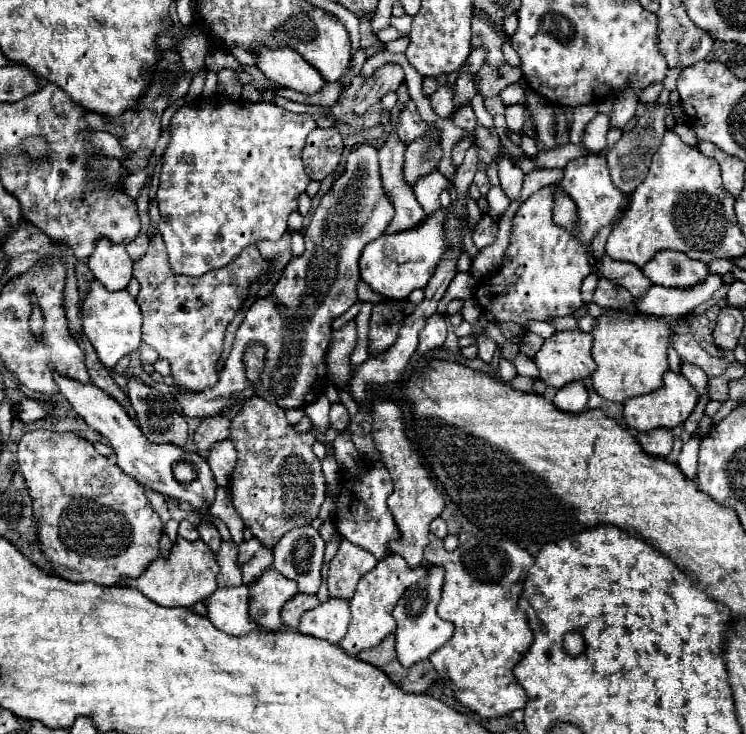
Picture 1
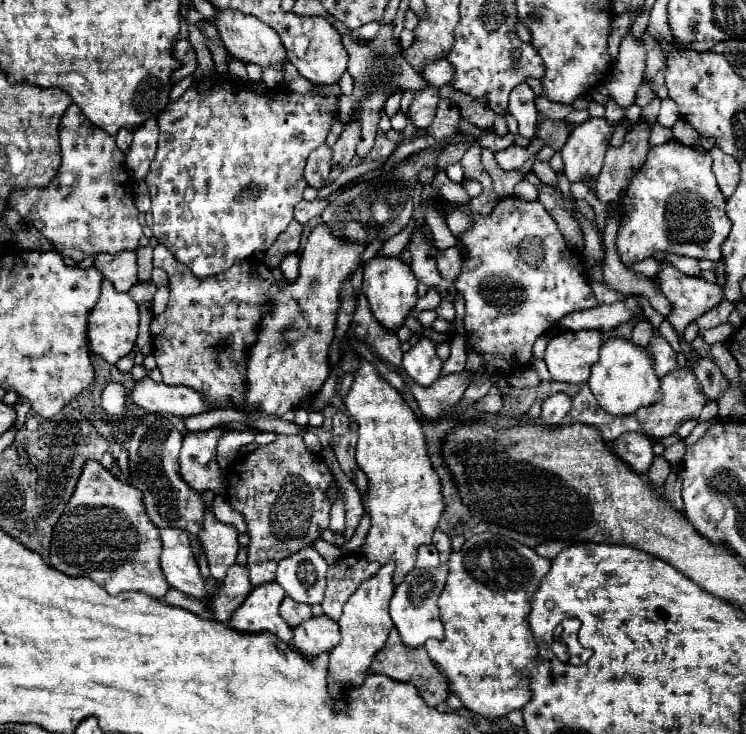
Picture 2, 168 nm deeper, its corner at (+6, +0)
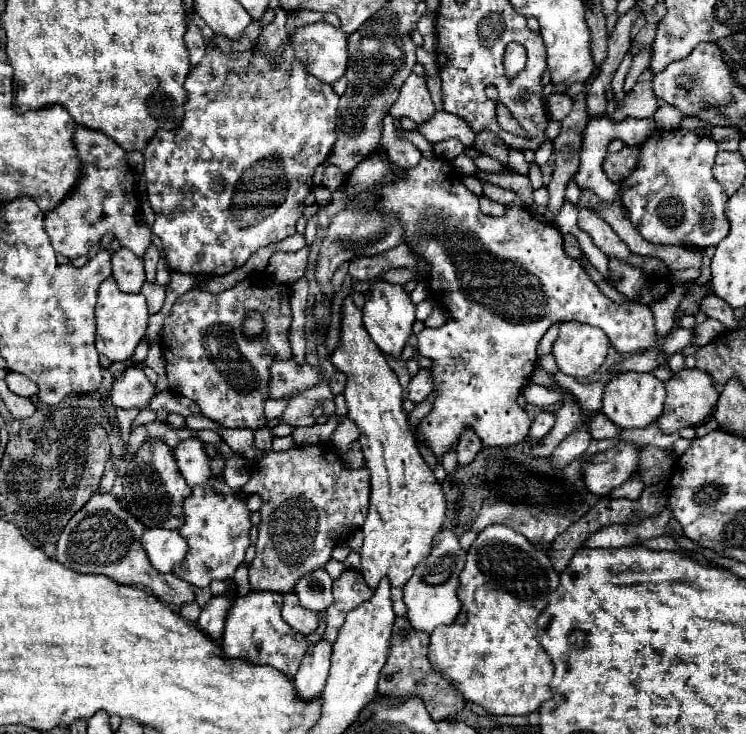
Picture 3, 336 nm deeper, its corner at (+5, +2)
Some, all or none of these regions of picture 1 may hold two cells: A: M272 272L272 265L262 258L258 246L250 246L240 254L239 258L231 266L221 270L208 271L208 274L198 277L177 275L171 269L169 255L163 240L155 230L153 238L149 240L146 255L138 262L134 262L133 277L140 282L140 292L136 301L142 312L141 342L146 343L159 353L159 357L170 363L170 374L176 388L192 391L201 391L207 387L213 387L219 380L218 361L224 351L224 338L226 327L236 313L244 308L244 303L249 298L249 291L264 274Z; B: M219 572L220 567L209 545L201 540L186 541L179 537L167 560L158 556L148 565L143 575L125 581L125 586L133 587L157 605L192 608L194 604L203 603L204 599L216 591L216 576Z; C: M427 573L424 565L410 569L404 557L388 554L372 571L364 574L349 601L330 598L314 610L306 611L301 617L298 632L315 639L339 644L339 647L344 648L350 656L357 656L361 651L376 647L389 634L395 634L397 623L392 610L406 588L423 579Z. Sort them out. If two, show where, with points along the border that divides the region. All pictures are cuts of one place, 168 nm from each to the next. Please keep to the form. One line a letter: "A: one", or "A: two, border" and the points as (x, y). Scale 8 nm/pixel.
A: one
B: one
C: two, border (349, 601), (349, 625), (339, 643)

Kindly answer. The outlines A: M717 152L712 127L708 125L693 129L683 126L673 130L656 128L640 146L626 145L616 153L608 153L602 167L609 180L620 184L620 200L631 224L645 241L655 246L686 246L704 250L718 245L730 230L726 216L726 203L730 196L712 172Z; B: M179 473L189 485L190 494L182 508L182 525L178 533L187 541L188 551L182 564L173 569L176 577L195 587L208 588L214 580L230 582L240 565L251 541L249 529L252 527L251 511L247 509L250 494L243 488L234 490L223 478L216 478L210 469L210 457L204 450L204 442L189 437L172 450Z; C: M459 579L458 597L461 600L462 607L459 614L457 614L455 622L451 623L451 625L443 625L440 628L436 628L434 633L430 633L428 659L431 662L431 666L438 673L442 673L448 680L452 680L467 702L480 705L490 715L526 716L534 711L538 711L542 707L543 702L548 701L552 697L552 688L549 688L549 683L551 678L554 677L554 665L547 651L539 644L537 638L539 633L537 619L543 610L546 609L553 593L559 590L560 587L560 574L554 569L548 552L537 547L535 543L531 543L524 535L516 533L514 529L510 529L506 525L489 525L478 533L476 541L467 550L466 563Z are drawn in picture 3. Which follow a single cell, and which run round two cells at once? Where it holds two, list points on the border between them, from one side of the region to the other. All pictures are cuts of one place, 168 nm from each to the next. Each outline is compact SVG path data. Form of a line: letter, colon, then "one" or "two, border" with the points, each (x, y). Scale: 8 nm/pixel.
A: two, border (640, 146), (635, 166), (620, 183)
B: two, border (214, 476), (208, 482), (190, 488)
C: one

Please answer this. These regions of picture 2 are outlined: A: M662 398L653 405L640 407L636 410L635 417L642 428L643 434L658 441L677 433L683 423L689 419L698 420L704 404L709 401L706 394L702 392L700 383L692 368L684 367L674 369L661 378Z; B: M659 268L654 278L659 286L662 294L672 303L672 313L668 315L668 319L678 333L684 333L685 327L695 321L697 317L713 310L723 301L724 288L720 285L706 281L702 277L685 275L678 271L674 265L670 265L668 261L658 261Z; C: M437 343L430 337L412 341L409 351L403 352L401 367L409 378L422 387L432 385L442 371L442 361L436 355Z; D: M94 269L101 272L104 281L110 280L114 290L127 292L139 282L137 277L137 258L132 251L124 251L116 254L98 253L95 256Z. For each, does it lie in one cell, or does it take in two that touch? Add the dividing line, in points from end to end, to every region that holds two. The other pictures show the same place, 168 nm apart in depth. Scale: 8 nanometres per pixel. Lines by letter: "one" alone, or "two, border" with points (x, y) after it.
A: one
B: one
C: one
D: one

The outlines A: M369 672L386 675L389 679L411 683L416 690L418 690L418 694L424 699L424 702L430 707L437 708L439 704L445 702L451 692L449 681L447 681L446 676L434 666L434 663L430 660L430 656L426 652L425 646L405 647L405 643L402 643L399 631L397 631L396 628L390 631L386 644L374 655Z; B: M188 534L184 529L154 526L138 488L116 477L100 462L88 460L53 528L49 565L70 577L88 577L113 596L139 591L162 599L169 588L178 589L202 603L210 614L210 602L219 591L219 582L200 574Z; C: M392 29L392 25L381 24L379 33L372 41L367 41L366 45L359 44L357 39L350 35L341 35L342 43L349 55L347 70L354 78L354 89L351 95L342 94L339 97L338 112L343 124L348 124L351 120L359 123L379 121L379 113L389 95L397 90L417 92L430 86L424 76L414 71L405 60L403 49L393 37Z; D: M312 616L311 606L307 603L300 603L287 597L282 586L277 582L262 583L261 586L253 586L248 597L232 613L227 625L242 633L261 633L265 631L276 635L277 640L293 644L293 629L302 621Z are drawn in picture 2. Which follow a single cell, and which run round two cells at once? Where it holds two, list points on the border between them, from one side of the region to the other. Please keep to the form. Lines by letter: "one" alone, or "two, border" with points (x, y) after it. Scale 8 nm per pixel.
A: one
B: two, border (159, 528), (157, 533), (161, 541), (161, 550), (158, 565), (171, 587)
C: one
D: two, border (286, 597), (279, 604), (278, 613), (292, 629)

